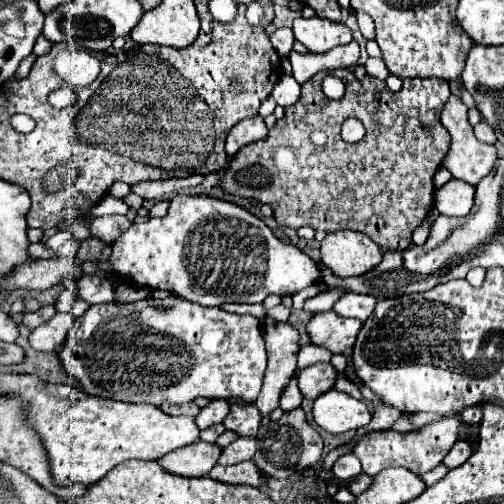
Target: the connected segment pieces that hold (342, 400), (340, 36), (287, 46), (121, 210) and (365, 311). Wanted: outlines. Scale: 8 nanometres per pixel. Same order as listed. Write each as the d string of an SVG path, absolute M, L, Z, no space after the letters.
M329 389L313 401L313 419L327 433L339 435L365 427L371 421L371 413L365 403L337 389Z
M299 17L293 21L297 41L301 41L311 53L325 53L337 45L351 41L351 29L343 23L321 19L321 17Z
M281 27L281 29L277 29L269 39L271 39L275 51L277 51L281 57L285 57L285 55L291 53L291 47L293 47L293 41L295 41L291 27Z
M105 197L103 203L95 205L95 209L91 211L91 217L99 217L99 215L111 215L111 213L119 213L119 215L125 215L129 211L129 205L121 199L115 199L115 197Z
M347 293L335 303L333 311L341 317L353 317L353 319L359 319L359 321L367 321L369 315L373 313L375 305L377 305L377 297Z

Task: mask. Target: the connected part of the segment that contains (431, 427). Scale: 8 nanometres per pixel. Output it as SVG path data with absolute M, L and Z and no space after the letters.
M457 417L429 423L429 425L425 425L423 431L411 433L411 435L375 431L375 433L369 433L357 441L355 455L361 459L363 473L367 473L371 477L375 477L379 471L383 471L387 467L405 467L417 475L423 475L423 473L435 469L437 465L441 465L441 461L445 459L445 455L449 453L449 449L457 441L457 431L459 431Z

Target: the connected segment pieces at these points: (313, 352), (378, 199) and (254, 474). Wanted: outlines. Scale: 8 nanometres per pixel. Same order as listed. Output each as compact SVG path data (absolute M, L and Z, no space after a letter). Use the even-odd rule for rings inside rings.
M305 345L299 351L299 369L317 365L317 363L329 363L331 353L327 349L317 349L317 345Z
M339 69L331 75L345 77L345 83L353 83L355 87L353 91L347 89L339 101L331 101L321 91L321 81L325 75L329 73L317 73L307 83L301 85L299 101L285 109L283 119L279 119L275 127L269 129L265 139L251 143L233 155L229 169L225 171L221 179L221 187L235 197L255 199L259 203L269 205L279 225L287 225L291 229L299 229L307 225L307 227L313 227L315 231L327 231L327 233L351 229L371 237L377 245L381 245L383 251L407 249L411 245L413 231L429 217L433 209L433 195L435 195L433 175L439 169L451 145L451 137L439 121L441 109L451 95L449 83L437 77L429 77L429 79L415 77L415 79L405 79L403 89L397 93L389 89L381 89L377 93L363 91L365 97L359 97L361 87L359 87L359 81L355 81L353 71ZM345 117L357 117L365 125L367 133L361 141L345 143L339 137L339 127L341 127L341 121L345 121ZM315 131L325 133L327 139L323 145L315 145L311 141L311 135ZM279 147L287 147L293 153L297 153L297 163L301 165L299 171L277 169L275 151Z
M241 461L237 465L229 465L229 467L215 465L211 469L209 477L215 481L223 481L223 483L245 483L251 487L259 487L265 483L253 461Z

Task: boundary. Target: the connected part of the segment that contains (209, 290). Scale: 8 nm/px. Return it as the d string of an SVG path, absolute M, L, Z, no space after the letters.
M175 195L167 217L151 217L147 223L133 223L113 243L109 263L113 271L127 281L151 289L167 289L205 307L219 307L223 303L263 303L267 295L293 295L321 281L317 261L307 257L299 247L281 243L261 219L239 205L207 195Z

